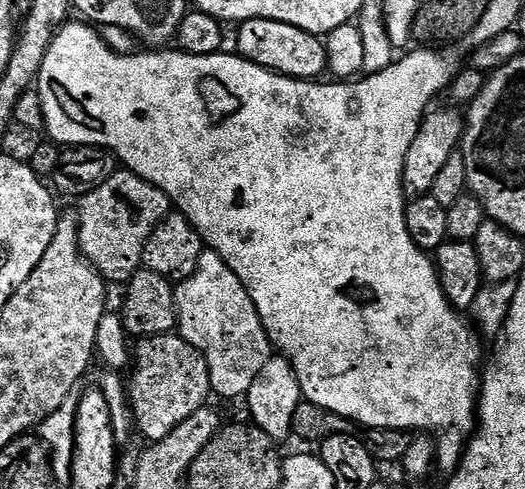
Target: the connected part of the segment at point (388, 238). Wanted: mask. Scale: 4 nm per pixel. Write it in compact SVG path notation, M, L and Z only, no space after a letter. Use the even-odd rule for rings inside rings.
M70 20L57 31L57 35L53 38L53 45L49 47L47 56L43 60L43 68L37 74L35 88L41 97L41 107L43 108L43 116L45 117L44 133L57 146L61 148L72 148L75 146L100 146L101 149L109 151L110 155L117 158L122 167L126 170L132 170L138 174L143 180L147 180L151 184L155 184L155 188L159 188L169 198L170 203L180 213L184 214L189 219L189 223L199 232L202 242L205 243L208 249L215 251L221 259L227 264L227 268L231 268L231 272L235 272L235 276L239 276L239 280L243 284L243 288L247 288L247 296L251 296L251 300L255 304L255 308L261 317L263 328L267 332L270 343L277 346L283 357L292 364L294 372L297 373L297 379L301 385L301 392L306 402L314 402L319 408L335 412L339 416L349 418L352 422L357 422L359 425L370 430L407 430L410 432L434 432L433 430L445 430L445 434L436 435L435 438L435 458L445 469L445 472L452 472L457 469L457 465L461 462L461 455L465 452L465 447L469 444L469 439L473 437L473 431L477 424L477 408L479 405L479 370L477 374L477 365L481 362L481 345L482 339L479 337L476 329L467 321L466 315L462 311L455 309L447 300L447 296L443 296L443 288L441 281L437 275L437 267L433 265L432 257L426 251L421 250L415 244L415 240L411 240L411 232L407 232L407 220L405 219L405 203L407 195L403 188L403 164L407 160L407 151L411 148L411 140L415 140L415 136L419 132L421 122L425 119L427 111L434 105L433 98L437 98L448 91L449 86L453 83L454 78L459 73L459 65L453 58L444 58L441 54L435 54L431 48L417 48L421 50L413 50L410 54L402 56L398 62L393 62L390 66L382 68L378 74L373 74L370 78L366 76L358 77L356 80L302 80L299 78L287 78L284 74L276 74L273 70L265 70L262 66L257 66L254 62L249 62L246 58L242 58L236 52L222 52L212 54L211 56L195 56L194 54L185 54L182 50L176 48L157 48L152 52L138 52L131 55L116 54L111 47L107 45L100 33L92 25L86 24L81 20Z

